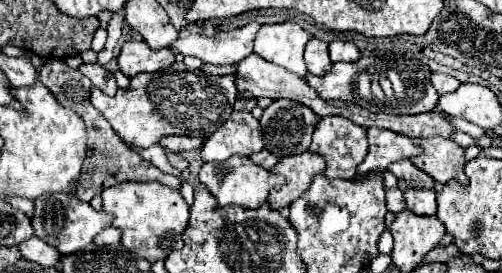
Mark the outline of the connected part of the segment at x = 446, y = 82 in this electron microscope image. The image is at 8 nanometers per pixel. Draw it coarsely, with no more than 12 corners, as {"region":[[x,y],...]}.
{"region":[[432,73],[440,95],[456,91],[462,83],[452,75]]}

